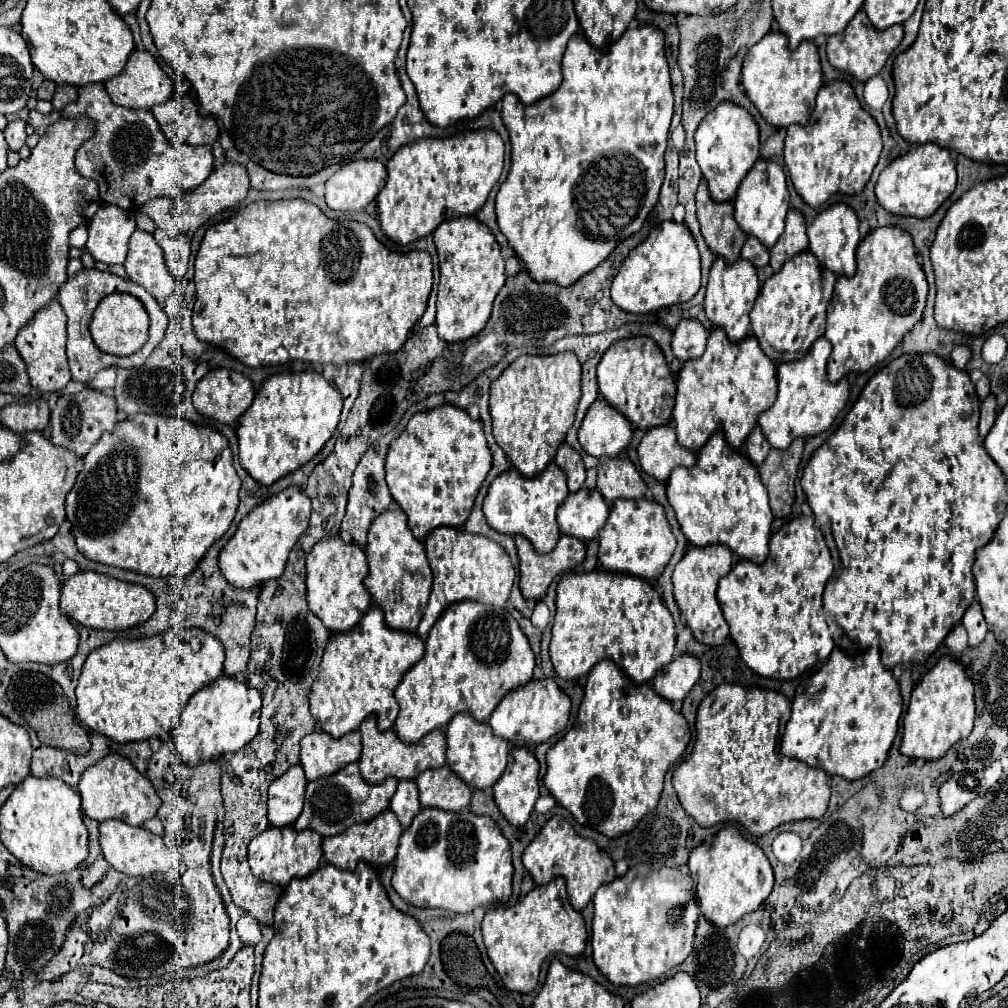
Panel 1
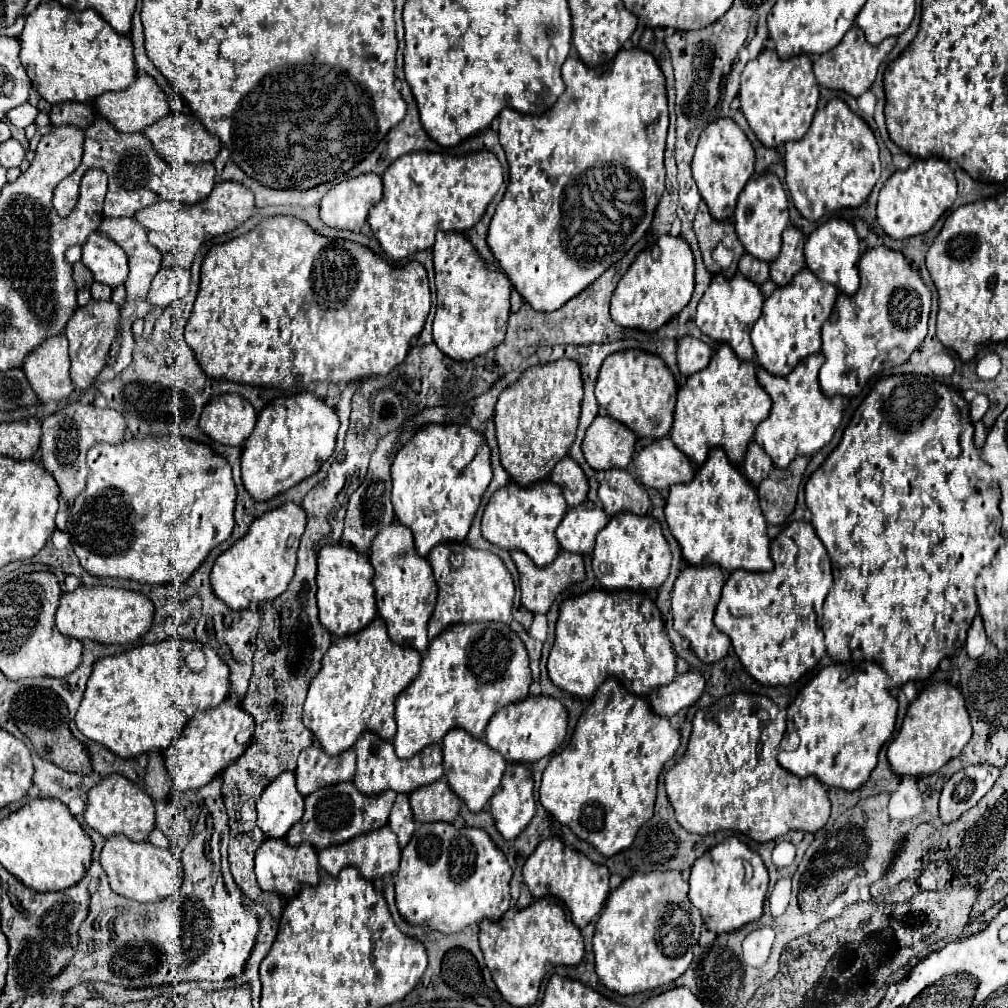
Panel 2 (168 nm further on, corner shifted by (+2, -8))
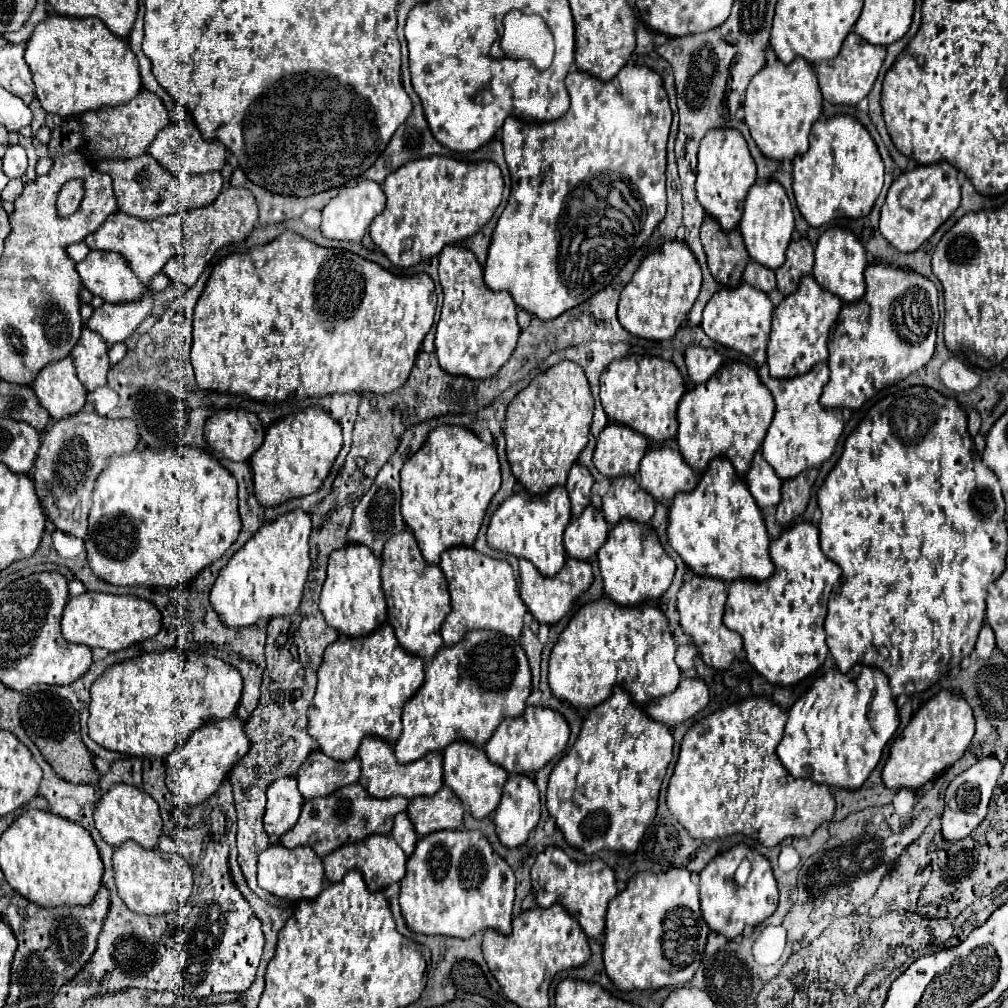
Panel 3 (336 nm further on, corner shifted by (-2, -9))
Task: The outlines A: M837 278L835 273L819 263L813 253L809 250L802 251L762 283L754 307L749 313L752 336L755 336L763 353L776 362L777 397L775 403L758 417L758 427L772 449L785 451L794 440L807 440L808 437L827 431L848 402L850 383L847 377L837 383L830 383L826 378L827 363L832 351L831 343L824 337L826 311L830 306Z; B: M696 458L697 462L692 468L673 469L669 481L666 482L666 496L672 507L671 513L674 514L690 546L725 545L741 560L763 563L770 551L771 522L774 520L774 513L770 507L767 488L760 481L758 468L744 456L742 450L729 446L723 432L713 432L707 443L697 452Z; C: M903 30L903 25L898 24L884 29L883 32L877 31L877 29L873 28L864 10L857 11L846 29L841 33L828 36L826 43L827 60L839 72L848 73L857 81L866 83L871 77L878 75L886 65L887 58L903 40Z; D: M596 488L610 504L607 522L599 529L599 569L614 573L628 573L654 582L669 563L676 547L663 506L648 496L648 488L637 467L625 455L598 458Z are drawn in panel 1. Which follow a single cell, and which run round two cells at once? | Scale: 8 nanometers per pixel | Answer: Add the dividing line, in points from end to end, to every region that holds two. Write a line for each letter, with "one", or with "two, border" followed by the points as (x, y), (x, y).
A: two, border (823, 336), (820, 336), (796, 360), (776, 363)
B: one
C: one
D: two, border (648, 496), (641, 499), (618, 498), (610, 504)

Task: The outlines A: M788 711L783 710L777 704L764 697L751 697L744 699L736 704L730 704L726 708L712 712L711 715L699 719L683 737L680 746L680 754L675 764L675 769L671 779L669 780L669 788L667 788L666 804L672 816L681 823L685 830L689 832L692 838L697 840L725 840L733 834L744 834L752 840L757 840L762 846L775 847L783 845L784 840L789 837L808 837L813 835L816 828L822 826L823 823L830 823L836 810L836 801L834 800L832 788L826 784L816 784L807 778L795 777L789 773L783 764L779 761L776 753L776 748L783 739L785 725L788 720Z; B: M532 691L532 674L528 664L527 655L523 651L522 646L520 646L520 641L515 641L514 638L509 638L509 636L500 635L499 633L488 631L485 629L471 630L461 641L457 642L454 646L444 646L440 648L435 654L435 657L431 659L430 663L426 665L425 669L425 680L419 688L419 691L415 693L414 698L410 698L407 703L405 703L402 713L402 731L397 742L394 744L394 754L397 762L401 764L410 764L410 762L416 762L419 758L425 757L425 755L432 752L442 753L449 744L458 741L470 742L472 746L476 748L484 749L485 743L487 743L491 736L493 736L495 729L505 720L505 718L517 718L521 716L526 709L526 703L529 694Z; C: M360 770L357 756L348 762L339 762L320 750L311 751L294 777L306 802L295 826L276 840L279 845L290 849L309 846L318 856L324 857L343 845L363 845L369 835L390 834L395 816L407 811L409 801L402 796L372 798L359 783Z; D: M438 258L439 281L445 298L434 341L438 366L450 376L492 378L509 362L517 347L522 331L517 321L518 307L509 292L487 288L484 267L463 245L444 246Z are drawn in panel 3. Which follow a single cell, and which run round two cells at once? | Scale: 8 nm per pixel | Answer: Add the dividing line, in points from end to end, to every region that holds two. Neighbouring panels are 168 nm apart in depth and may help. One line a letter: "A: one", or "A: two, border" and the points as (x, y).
A: one
B: one
C: two, border (358, 781), (343, 785), (328, 795), (313, 797), (306, 801)
D: one

